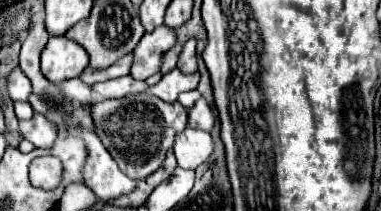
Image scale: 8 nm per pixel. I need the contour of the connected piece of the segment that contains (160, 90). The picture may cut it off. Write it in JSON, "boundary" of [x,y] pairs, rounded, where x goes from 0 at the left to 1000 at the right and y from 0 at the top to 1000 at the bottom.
{"boundary":[[[451,327],[409,403],[394,412],[394,441],[404,441],[409,460],[420,460],[425,479],[457,488],[462,460],[467,460],[467,441],[514,422],[520,384],[525,384],[520,346],[478,346],[472,327]]]}

